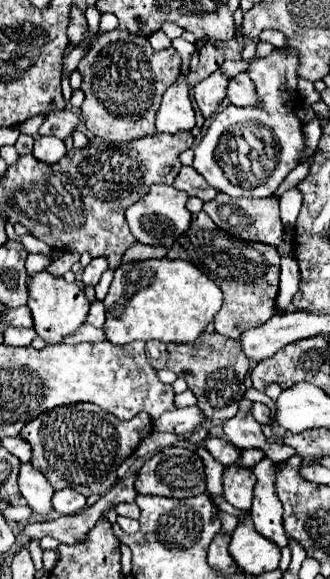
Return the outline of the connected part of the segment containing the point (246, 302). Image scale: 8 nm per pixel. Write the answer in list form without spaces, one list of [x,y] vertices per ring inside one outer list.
[[[195,213],[191,219],[191,227],[177,239],[177,245],[171,247],[169,251],[169,259],[185,259],[189,263],[193,263],[197,269],[201,269],[205,275],[209,275],[223,291],[223,307],[221,313],[215,315],[215,331],[221,333],[223,337],[231,337],[231,339],[239,339],[239,335],[249,329],[249,327],[257,327],[263,325],[267,319],[271,319],[277,313],[277,293],[279,293],[279,269],[281,269],[281,255],[275,247],[271,245],[263,245],[263,243],[245,243],[225,231],[221,231],[211,219],[209,215]]]

